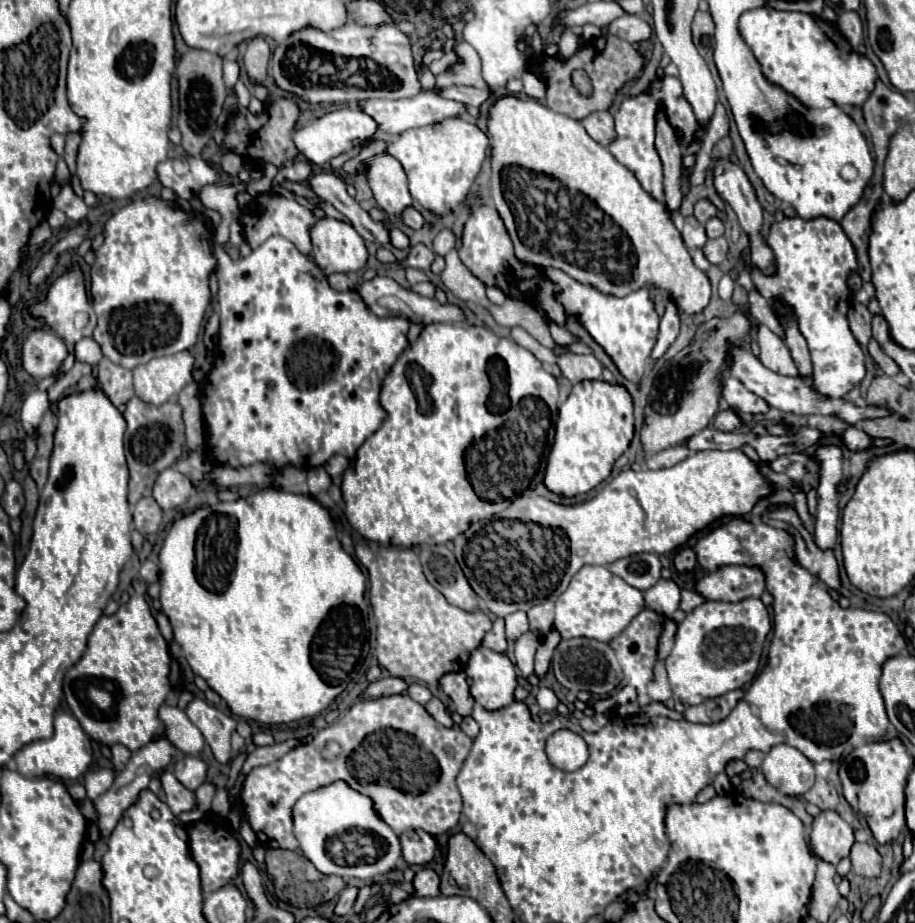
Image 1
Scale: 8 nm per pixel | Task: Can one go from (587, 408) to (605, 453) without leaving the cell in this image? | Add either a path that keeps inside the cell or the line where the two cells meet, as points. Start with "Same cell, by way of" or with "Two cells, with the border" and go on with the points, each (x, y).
Same cell, by way of (604, 449)

